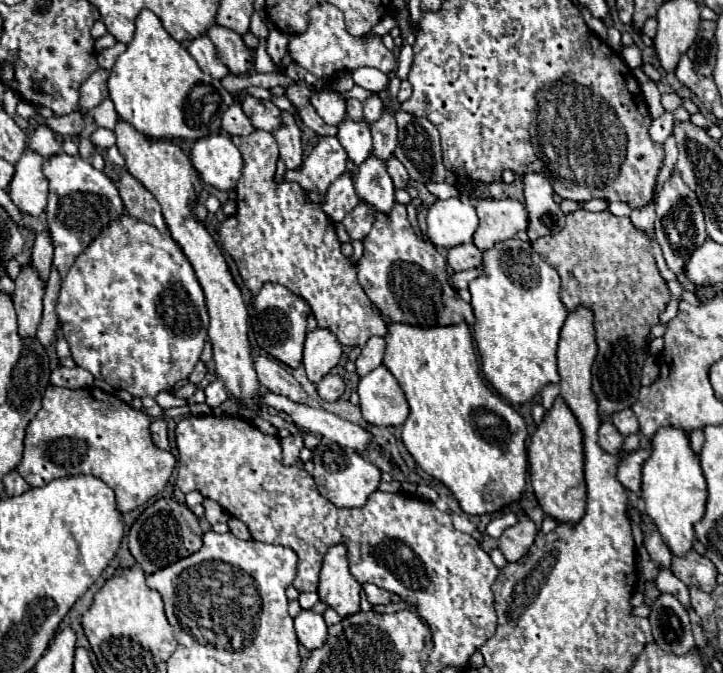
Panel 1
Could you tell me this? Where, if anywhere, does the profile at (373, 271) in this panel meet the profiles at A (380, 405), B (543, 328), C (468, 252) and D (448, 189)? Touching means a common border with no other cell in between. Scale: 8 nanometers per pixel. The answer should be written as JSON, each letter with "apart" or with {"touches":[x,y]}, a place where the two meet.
{"A":"apart","B":{"touches":[472,311]},"C":{"touches":[447,264]},"D":"apart"}

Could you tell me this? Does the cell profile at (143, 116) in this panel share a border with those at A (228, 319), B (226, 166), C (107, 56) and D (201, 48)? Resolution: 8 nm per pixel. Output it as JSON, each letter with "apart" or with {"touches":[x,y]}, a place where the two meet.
{"A":{"touches":[134,128]},"B":{"touches":[208,135]},"C":{"touches":[118,56]},"D":{"touches":[198,64]}}

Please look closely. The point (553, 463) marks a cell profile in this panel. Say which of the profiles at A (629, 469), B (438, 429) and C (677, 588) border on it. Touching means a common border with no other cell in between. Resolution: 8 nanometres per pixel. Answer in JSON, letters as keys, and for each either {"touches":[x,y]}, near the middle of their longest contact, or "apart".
{"A":"apart","B":{"touches":[527,458]},"C":"apart"}

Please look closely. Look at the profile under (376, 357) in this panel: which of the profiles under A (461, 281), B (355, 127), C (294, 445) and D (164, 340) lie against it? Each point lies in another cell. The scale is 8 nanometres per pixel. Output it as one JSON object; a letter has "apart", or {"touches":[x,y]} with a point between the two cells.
{"A":"apart","B":"apart","C":"apart","D":"apart"}

